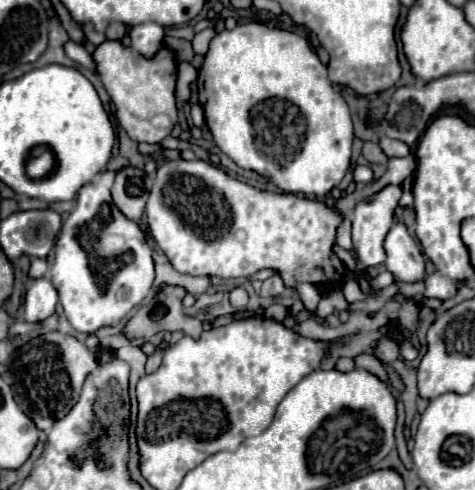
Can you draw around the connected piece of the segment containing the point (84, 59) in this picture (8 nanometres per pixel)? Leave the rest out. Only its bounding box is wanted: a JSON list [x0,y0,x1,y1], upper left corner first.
[63,40,95,72]

